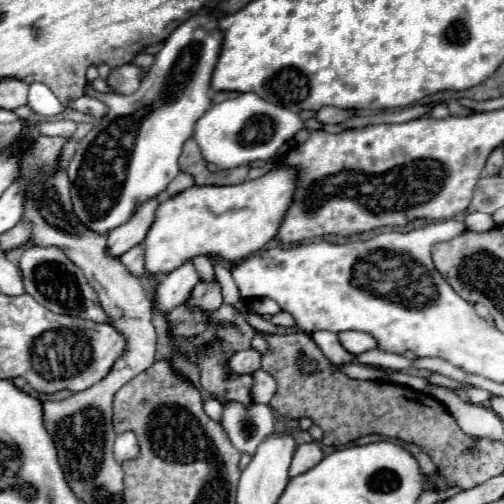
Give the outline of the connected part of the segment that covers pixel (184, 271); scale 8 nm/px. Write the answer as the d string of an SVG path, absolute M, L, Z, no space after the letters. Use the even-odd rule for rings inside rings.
M185 263L173 273L165 275L165 279L157 283L157 291L153 297L153 309L159 311L161 315L171 313L175 307L183 305L189 299L197 281L199 277L197 277L193 263Z

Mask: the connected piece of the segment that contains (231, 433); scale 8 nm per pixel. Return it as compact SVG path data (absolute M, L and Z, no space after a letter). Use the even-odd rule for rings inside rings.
M237 401L223 403L223 417L221 425L229 437L229 441L241 451L253 455L269 433L273 433L273 411L269 405L251 403L245 407Z

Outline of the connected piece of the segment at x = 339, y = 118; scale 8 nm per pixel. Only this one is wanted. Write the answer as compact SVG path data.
M325 107L325 109L319 109L315 119L319 119L321 123L329 125L329 123L345 123L347 119L355 117L355 111L349 111L349 109L337 109L337 107Z

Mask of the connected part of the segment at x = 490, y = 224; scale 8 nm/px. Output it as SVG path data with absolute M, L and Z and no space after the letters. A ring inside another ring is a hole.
M471 213L471 215L465 215L465 227L477 233L485 233L495 227L495 221L487 213Z

